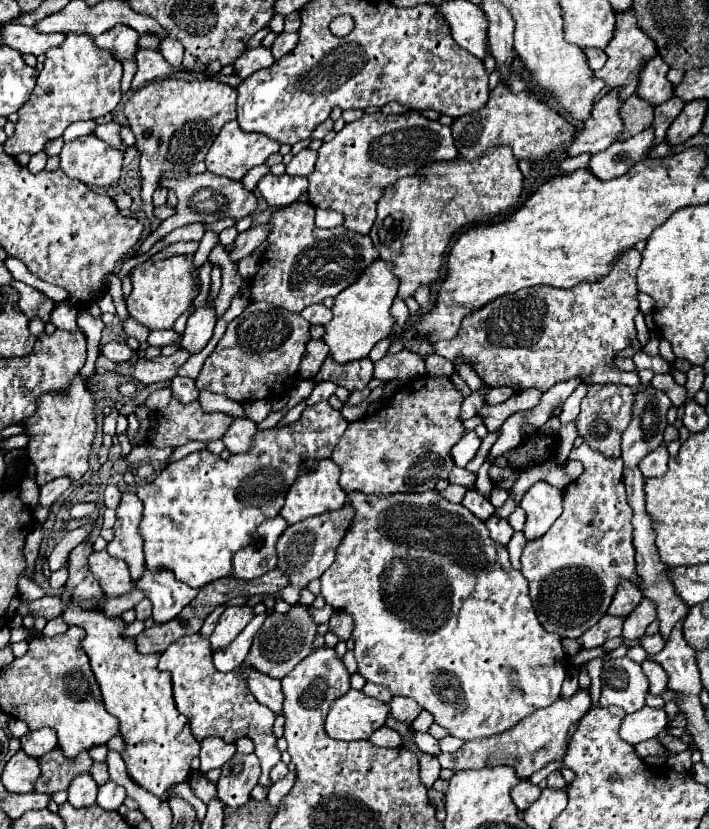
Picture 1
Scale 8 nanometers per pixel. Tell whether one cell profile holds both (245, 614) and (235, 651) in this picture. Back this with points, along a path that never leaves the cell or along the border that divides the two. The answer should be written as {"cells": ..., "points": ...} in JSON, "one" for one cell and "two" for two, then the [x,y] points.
{"cells":"two","points":[[211,650],[227,647],[245,629],[254,616]]}

